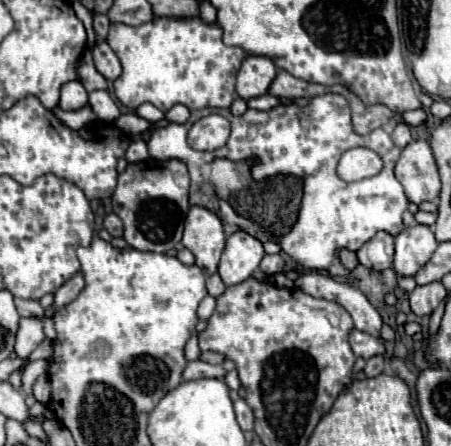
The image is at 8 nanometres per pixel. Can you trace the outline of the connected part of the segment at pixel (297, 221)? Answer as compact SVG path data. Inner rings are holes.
M340 94L314 96L306 106L290 102L278 104L266 112L246 110L242 116L232 116L230 110L222 108L202 108L194 110L190 120L184 124L154 128L148 140L148 154L158 160L178 158L186 162L192 188L196 188L200 182L200 164L212 162L216 156L228 158L232 162L250 162L254 166L252 178L260 184L260 192L254 194L254 204L250 204L248 216L254 224L248 218L238 216L230 206L228 214L224 214L218 210L218 200L212 200L210 210L222 218L224 232L230 236L238 230L244 230L256 236L260 242L276 240L280 248L304 268L328 270L332 276L346 276L348 270L340 260L342 248L356 252L382 230L390 236L398 236L406 228L402 222L402 212L408 208L408 198L404 196L402 184L394 178L392 172L394 162L400 158L400 148L396 148L390 138L396 124L398 122L392 118L370 134L358 136L350 124L348 100ZM214 112L230 120L232 132L228 142L214 152L198 152L190 148L186 144L186 128L190 128L190 124L194 124L198 118ZM356 146L374 150L380 158L384 158L384 168L372 178L344 182L336 174L336 164L342 152ZM270 180L276 180L276 184Z

